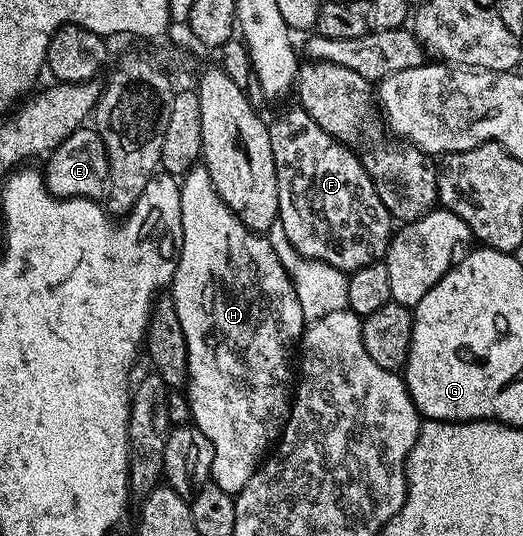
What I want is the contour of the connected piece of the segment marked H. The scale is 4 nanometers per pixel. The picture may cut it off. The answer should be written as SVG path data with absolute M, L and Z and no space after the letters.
M205 167L190 168L180 177L179 187L183 238L177 253L177 269L171 281L171 295L175 314L179 314L179 326L183 326L183 338L187 338L190 414L192 423L213 447L212 483L217 484L219 490L236 494L257 473L289 418L295 395L295 349L307 321L303 318L287 270L283 270L279 258L275 258L268 235L253 232L239 222L223 198L219 198L211 174L207 174Z

